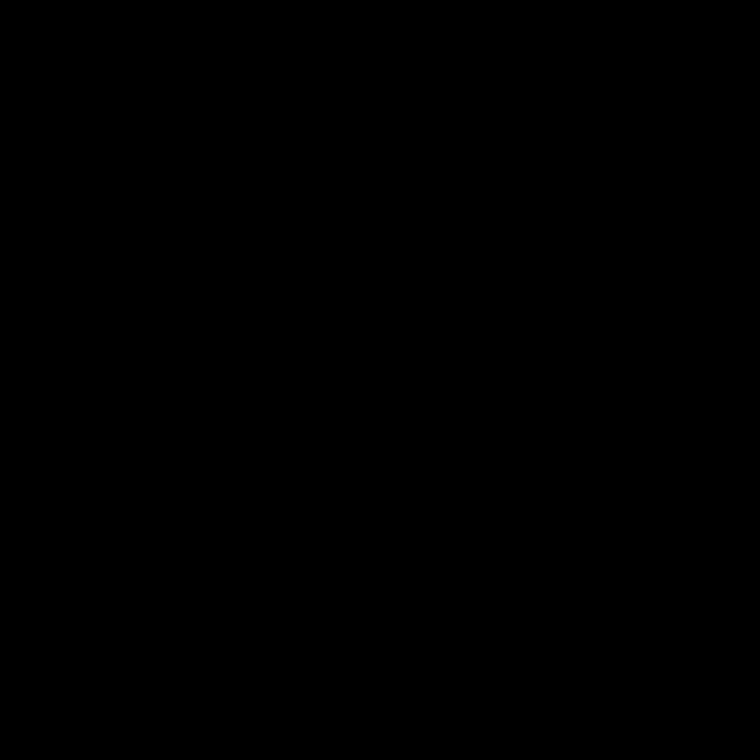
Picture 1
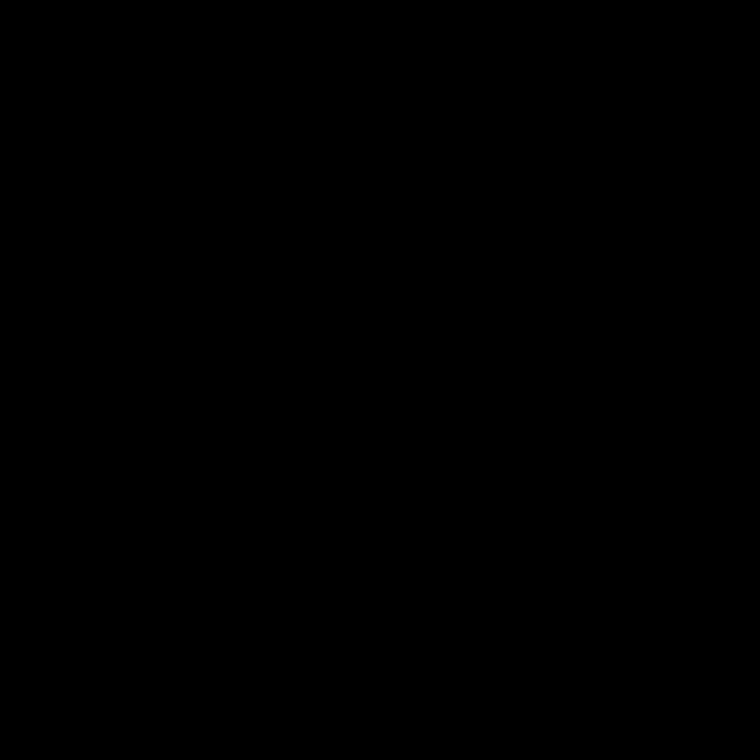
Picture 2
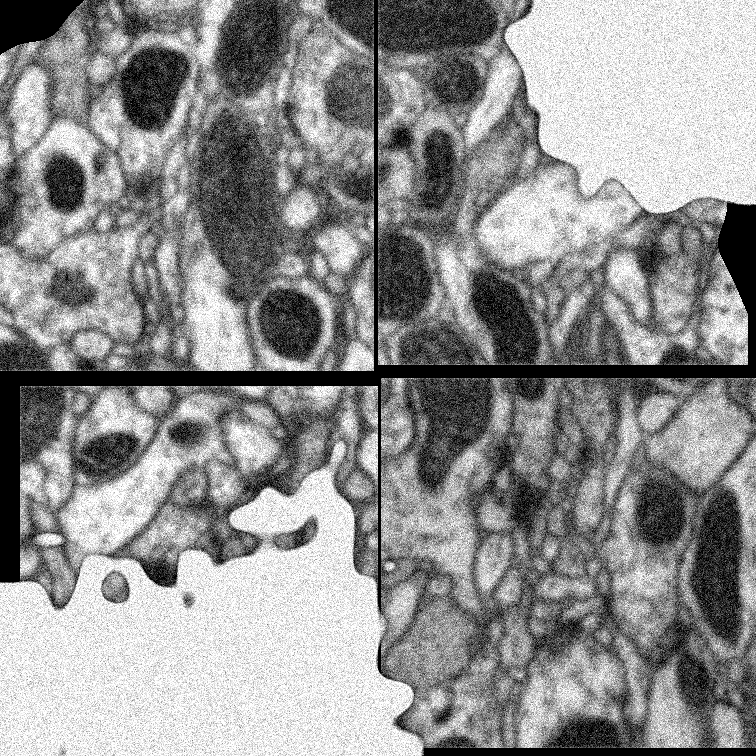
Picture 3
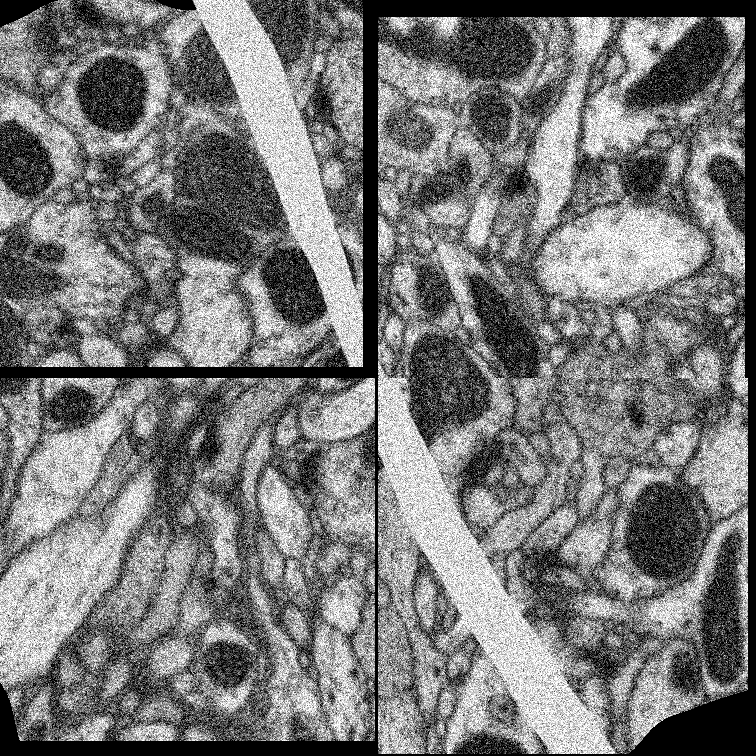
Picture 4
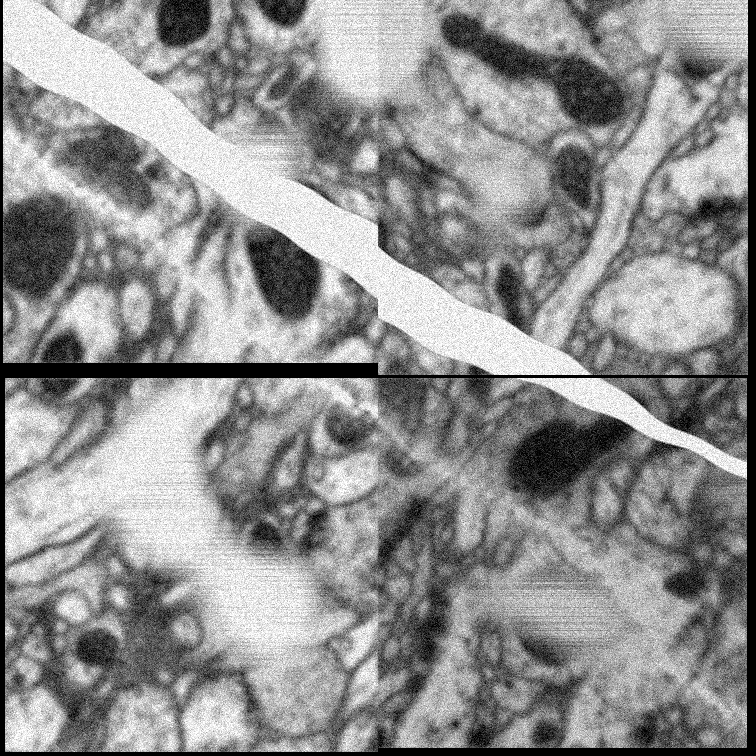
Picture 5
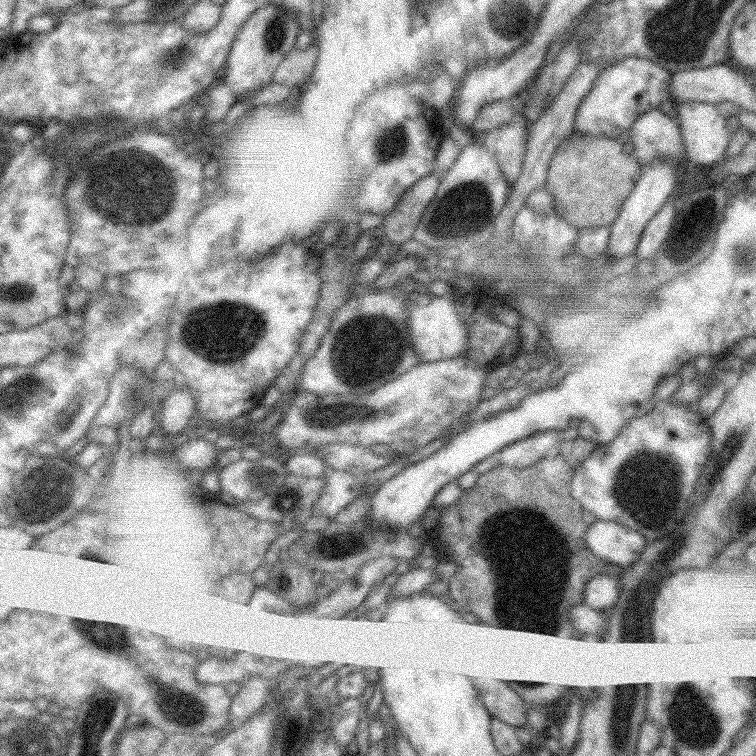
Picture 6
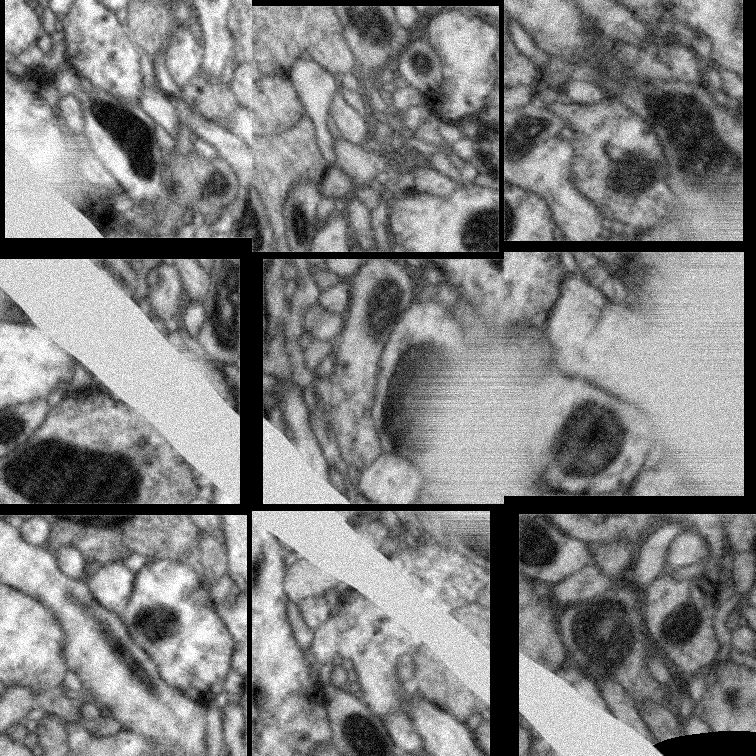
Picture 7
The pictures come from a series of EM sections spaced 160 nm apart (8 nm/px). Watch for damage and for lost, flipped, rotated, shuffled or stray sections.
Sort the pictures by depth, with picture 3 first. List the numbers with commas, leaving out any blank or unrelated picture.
3, 4, 5, 6, 7

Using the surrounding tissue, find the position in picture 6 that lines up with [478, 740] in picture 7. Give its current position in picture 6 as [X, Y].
[652, 122]

